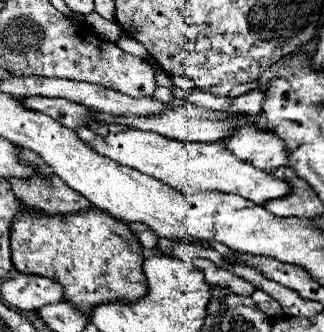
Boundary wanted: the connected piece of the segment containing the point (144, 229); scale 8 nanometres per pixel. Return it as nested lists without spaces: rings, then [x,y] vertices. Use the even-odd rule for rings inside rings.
[[[130,224],[130,230],[136,232],[136,238],[144,248],[156,248],[158,246],[158,236],[146,226],[146,224]]]

